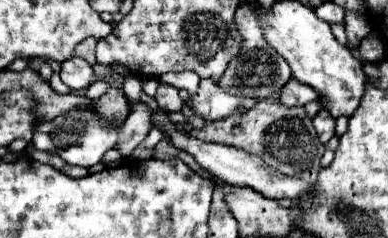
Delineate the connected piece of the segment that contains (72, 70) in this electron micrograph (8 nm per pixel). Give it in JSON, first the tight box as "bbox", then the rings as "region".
{"bbox":[61,58,93,90],"region":[[[69,58],[61,62],[61,80],[71,88],[71,90],[85,90],[93,80],[93,70],[91,66],[81,60],[81,58]]]}

